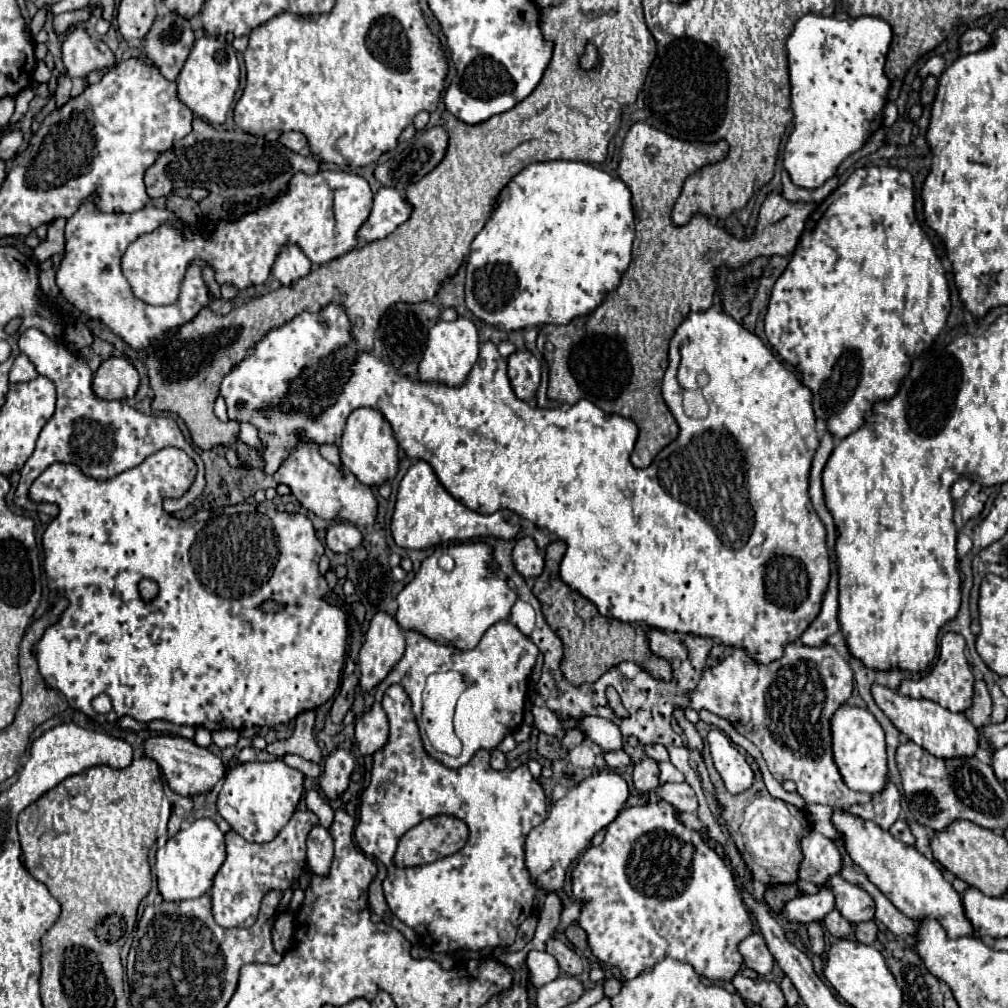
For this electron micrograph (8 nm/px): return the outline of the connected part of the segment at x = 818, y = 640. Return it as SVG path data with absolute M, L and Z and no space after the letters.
M833 569L831 571L831 579L829 579L827 593L823 595L821 611L815 617L815 621L807 627L807 631L801 635L801 641L805 645L811 645L811 647L823 645L825 639L839 629L839 619L837 619L837 611L839 611L839 603L837 603L837 597L839 597L837 579L839 579L837 569Z

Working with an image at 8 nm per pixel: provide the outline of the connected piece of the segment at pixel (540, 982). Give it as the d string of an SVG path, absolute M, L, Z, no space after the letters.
M531 951L527 955L527 969L531 973L531 983L535 987L543 987L545 983L559 977L559 965L555 957L547 951Z

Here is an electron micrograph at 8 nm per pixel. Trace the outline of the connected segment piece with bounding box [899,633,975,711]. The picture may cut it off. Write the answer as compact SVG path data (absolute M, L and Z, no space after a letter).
M945 633L941 639L941 649L939 649L939 659L935 667L923 675L921 679L905 679L899 685L899 693L915 699L929 699L939 703L941 707L949 711L965 711L971 707L971 697L973 697L973 673L969 669L967 657L965 657L965 639L959 633Z

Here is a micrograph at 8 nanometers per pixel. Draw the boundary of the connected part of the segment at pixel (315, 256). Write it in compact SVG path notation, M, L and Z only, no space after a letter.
M319 171L315 175L297 173L289 183L287 195L269 207L261 207L257 213L243 215L235 223L219 223L209 233L209 239L191 229L179 235L171 225L161 225L153 233L141 235L123 255L123 275L131 283L135 297L149 305L175 303L185 269L197 257L215 269L217 283L233 283L237 289L245 289L269 277L279 249L287 243L299 243L313 265L323 265L349 253L359 241L359 229L369 217L371 203L373 193L369 183L359 175L345 171Z

